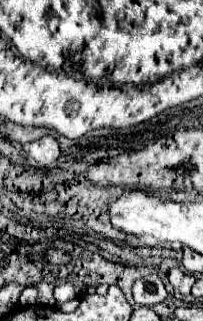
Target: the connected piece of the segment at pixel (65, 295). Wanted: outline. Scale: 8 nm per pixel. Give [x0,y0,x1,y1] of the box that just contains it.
[54,283,81,303]

